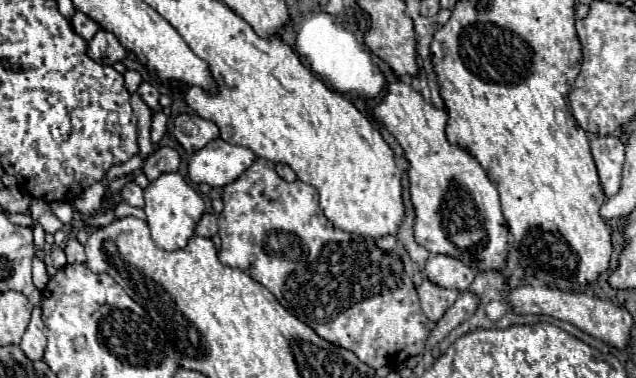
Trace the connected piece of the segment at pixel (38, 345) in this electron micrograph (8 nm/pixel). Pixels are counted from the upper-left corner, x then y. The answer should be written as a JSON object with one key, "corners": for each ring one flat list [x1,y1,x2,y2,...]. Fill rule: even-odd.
{"corners":[[35,307,31,313,31,323,21,339,21,349,23,353,31,359,31,361,39,361,43,359,45,353,45,345,47,345,47,337,43,333,43,317,41,317,41,307]]}

